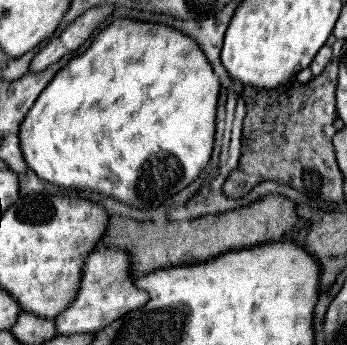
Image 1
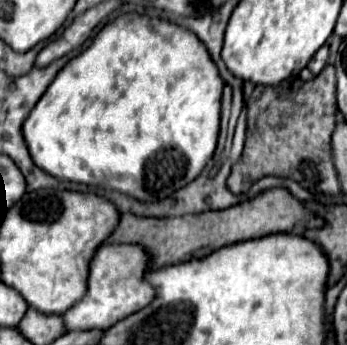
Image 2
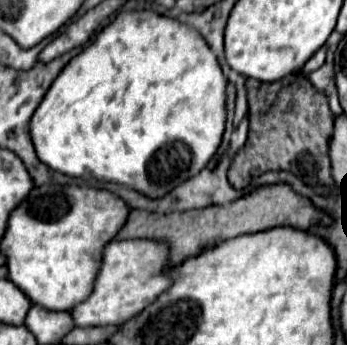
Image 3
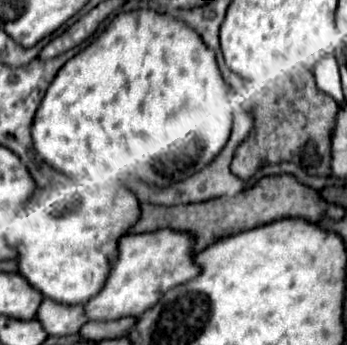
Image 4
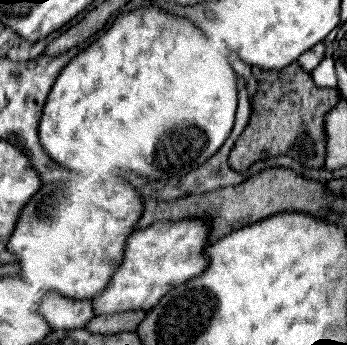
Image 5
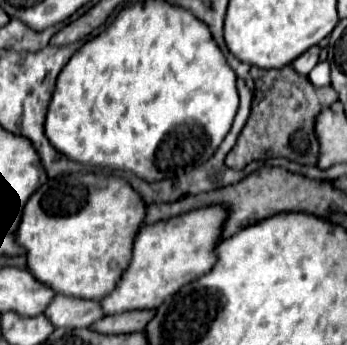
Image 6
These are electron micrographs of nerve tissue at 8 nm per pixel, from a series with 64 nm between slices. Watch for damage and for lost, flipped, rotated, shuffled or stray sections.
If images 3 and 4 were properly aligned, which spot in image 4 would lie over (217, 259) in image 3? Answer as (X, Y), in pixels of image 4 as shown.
(221, 256)

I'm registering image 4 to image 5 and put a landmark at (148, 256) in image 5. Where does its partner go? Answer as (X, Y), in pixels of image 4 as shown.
(149, 257)

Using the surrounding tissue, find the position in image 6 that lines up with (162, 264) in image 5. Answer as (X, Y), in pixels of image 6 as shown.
(159, 268)

